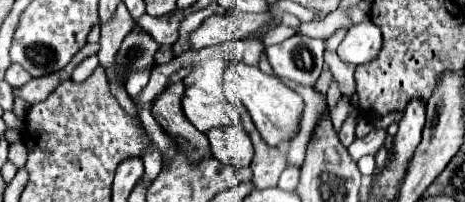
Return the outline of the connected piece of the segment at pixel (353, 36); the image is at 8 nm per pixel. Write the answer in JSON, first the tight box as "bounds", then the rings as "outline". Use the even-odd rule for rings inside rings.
{"bounds":[337,21,381,65],"outline":[[[363,21],[363,23],[353,25],[347,31],[347,37],[343,39],[343,43],[337,49],[337,55],[345,63],[363,65],[363,63],[373,61],[379,51],[381,51],[379,27],[371,21]]]}

